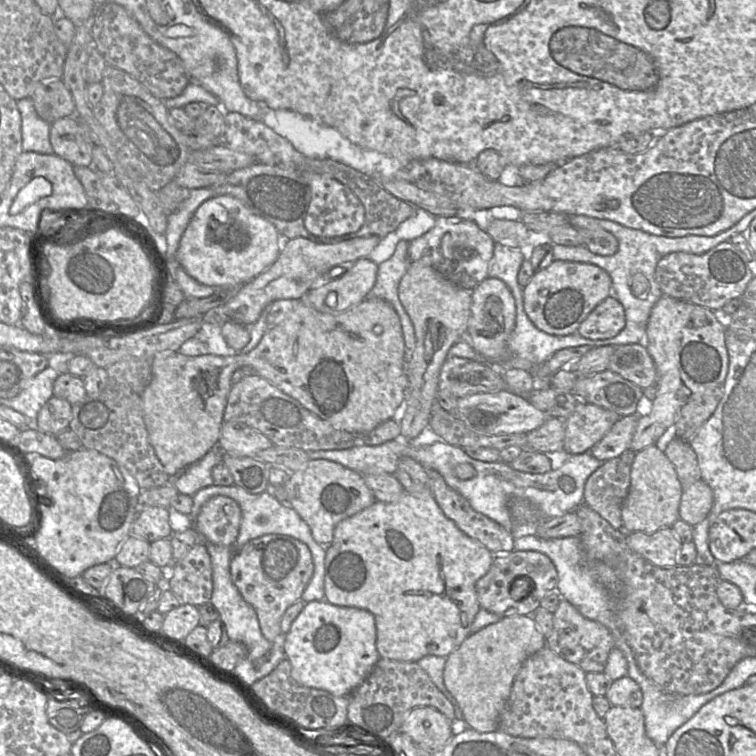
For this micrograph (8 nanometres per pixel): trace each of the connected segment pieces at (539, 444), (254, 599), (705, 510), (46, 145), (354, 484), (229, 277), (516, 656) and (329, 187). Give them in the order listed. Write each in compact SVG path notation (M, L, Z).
M548 417L537 429L527 433L529 450L554 453L564 448L565 425L564 420L557 417Z
M266 534L248 541L235 551L230 562L231 580L243 599L256 611L261 632L269 642L279 642L283 638L282 617L291 605L301 600L313 573L309 547L282 534Z
M699 478L683 489L679 506L679 519L695 526L708 516L713 503L712 489Z
M30 97L16 101L21 116L21 146L23 151L54 154L50 143L50 123L41 119Z
M326 459L309 460L302 468L291 472L284 488L287 493L287 504L309 525L314 539L319 544L331 543L335 527L340 521L355 515L376 501L362 474Z
M216 195L204 201L193 214L181 237L175 260L188 275L204 285L244 285L277 259L281 239L273 224L254 214L239 199Z
M530 615L502 617L498 622L483 627L469 636L446 659L443 679L463 713L469 728L480 733L497 731L500 716L506 706L513 682L525 660L546 645L546 638Z
M304 172L311 199L304 219L306 230L316 237L332 238L359 230L364 222L364 207L346 185L327 175Z

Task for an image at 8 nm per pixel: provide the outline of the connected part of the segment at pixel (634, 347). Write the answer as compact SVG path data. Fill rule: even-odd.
M645 343L615 346L608 370L621 375L642 389L657 383L656 367Z

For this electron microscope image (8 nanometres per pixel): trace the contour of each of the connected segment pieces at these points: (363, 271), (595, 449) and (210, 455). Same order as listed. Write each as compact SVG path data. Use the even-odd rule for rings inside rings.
M368 258L353 262L341 276L331 279L332 283L318 286L318 291L324 291L324 296L330 292L337 295L336 304L339 313L349 310L365 298L375 284L378 264Z
M636 414L620 417L607 434L591 448L591 455L605 462L630 450L638 419Z
M218 446L211 449L202 459L185 466L186 472L174 483L179 493L193 496L200 489L214 485L212 469L222 462L223 452Z

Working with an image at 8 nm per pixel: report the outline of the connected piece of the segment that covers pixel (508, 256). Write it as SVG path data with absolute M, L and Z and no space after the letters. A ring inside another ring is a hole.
M500 243L494 246L494 253L490 260L489 277L502 280L511 290L515 303L522 306L524 317L528 317L523 305L523 288L518 283L518 273L528 257L526 250L511 248Z

